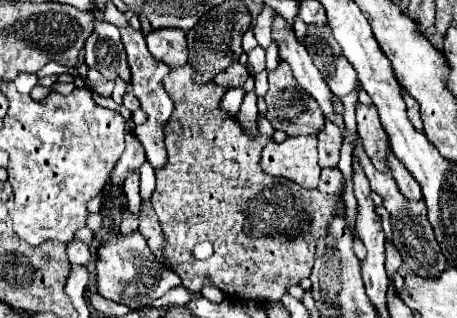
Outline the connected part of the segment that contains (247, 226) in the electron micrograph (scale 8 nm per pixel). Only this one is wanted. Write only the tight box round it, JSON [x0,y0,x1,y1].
[151,63,341,301]

